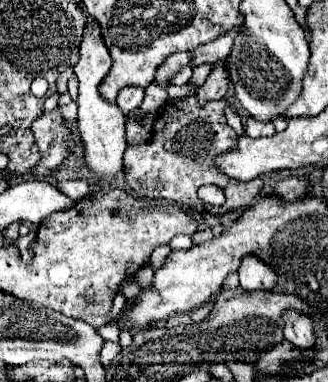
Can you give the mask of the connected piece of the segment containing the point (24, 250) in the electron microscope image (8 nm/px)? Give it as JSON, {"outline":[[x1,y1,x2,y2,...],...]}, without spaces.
{"outline":[[29,231,29,235,17,239,17,247,21,247,21,259,25,259,25,263,29,263,29,243,33,243,33,239,35,231]]}

